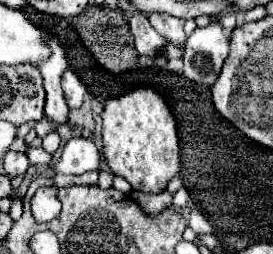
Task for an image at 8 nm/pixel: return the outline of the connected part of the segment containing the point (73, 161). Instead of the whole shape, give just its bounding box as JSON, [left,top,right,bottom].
[27,136,101,174]

